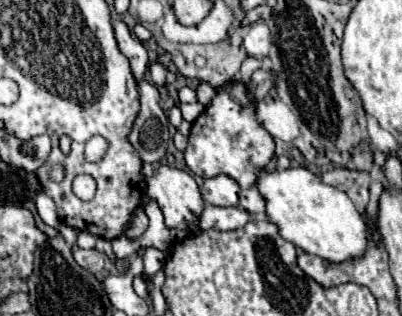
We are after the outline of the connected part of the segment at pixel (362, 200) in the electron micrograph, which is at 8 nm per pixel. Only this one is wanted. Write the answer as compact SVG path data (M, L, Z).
M330 169L322 173L322 181L344 191L356 209L364 215L364 207L368 203L368 185L370 185L370 175L368 173L356 173L350 169Z

